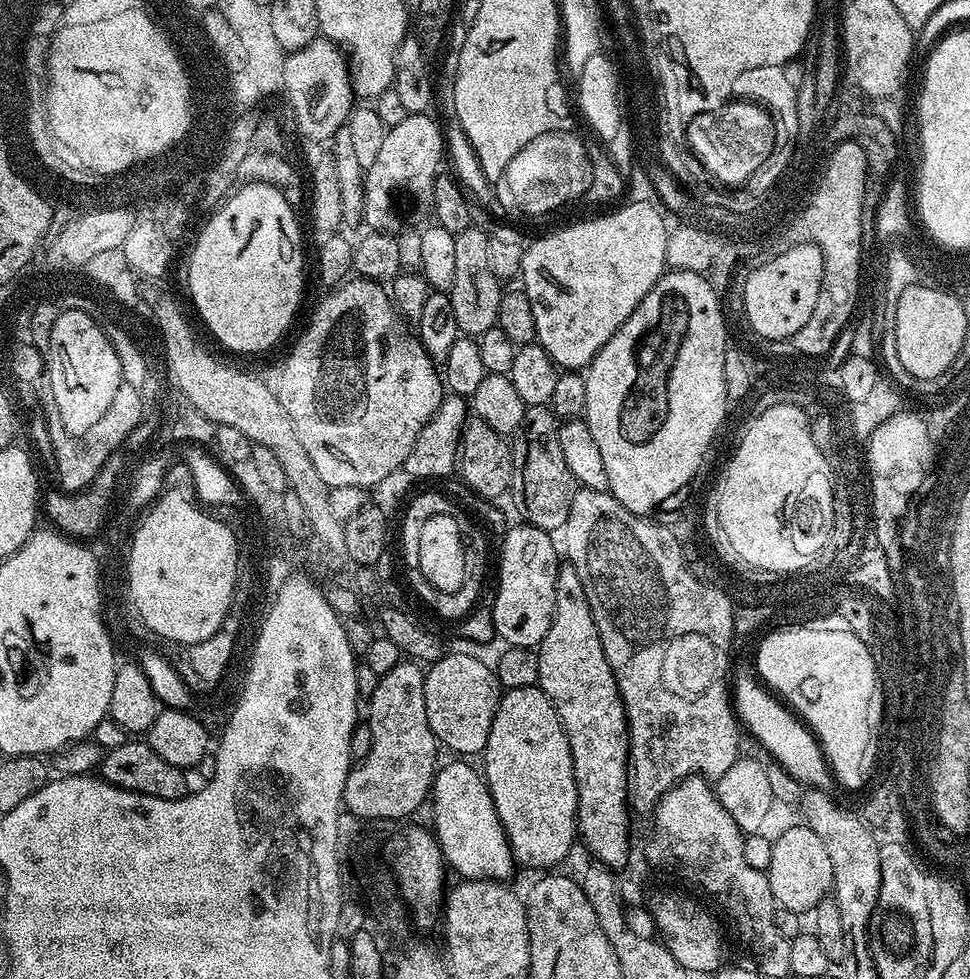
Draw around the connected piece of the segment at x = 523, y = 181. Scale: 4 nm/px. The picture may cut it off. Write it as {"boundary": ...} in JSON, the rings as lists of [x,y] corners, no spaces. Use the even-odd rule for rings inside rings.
{"boundary":[[[552,131],[539,135],[533,142],[528,142],[510,160],[506,170],[495,181],[496,198],[499,204],[514,212],[524,212],[526,214],[544,214],[550,212],[566,202],[577,198],[581,199],[590,184],[591,178],[591,155],[585,144],[574,135],[573,131]]]}

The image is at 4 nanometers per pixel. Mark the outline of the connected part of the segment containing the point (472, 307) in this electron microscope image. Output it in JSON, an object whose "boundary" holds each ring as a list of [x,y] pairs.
{"boundary":[[[470,226],[456,233],[454,282],[450,289],[454,318],[458,318],[461,333],[468,338],[479,338],[486,330],[497,327],[498,306],[502,295],[502,281],[494,274],[494,270],[490,270],[488,233],[483,227],[476,227]]]}

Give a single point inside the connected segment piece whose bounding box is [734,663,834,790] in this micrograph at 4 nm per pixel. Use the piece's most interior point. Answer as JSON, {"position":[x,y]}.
{"position":[789,741]}

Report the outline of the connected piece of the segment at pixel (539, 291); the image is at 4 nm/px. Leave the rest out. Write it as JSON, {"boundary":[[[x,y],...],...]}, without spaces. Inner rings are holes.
{"boundary":[[[628,202],[625,208],[620,208],[617,212],[612,212],[609,216],[596,216],[593,220],[580,220],[577,224],[568,224],[565,228],[560,228],[557,232],[552,232],[549,236],[540,236],[536,241],[529,243],[524,249],[524,257],[522,258],[522,266],[520,267],[519,279],[524,280],[522,290],[530,298],[530,306],[534,310],[534,326],[536,327],[536,340],[545,348],[546,354],[550,357],[556,367],[560,370],[565,368],[587,369],[588,365],[598,354],[598,350],[602,350],[602,346],[606,346],[606,342],[613,334],[620,329],[622,322],[626,322],[626,318],[630,318],[630,314],[642,302],[642,298],[646,298],[646,294],[660,280],[666,271],[665,260],[667,230],[664,225],[665,217],[660,216],[660,212],[655,203],[637,204]]]}

